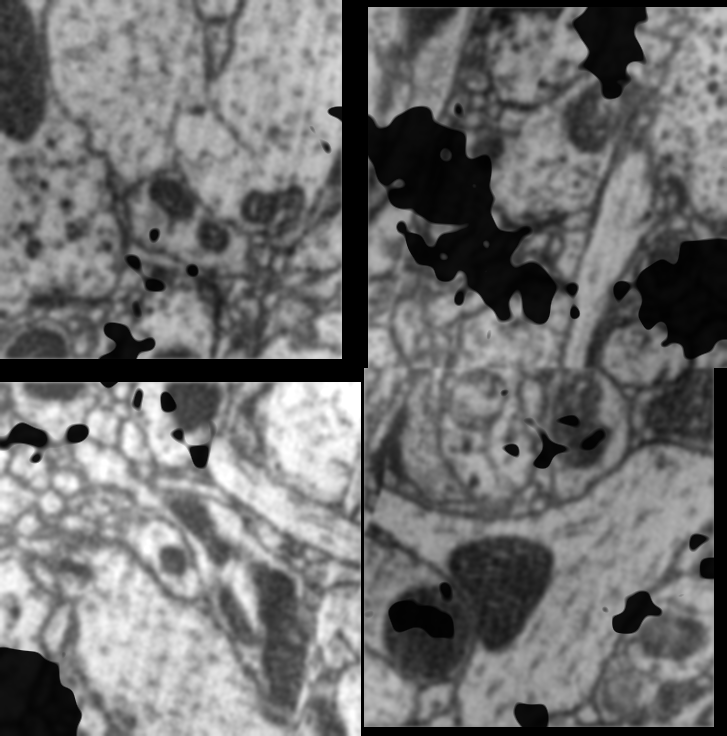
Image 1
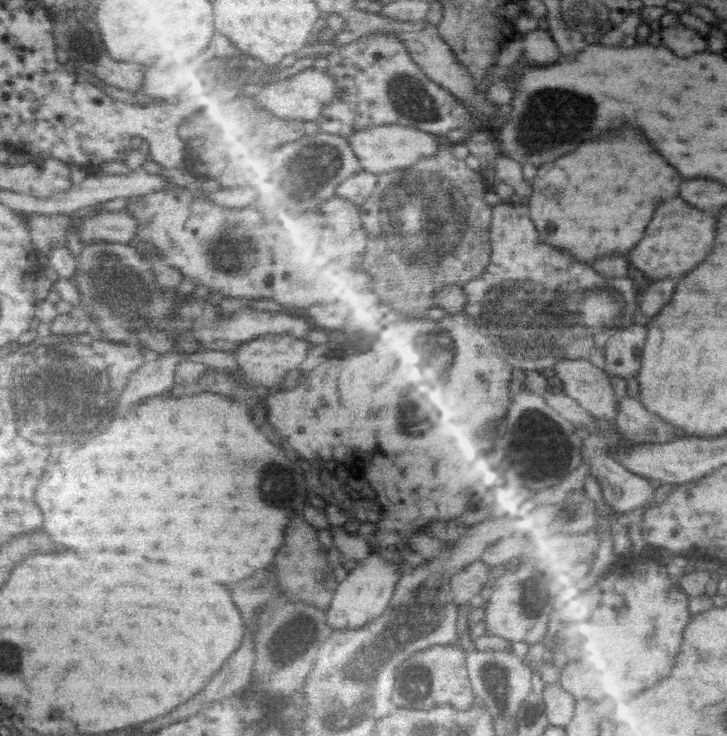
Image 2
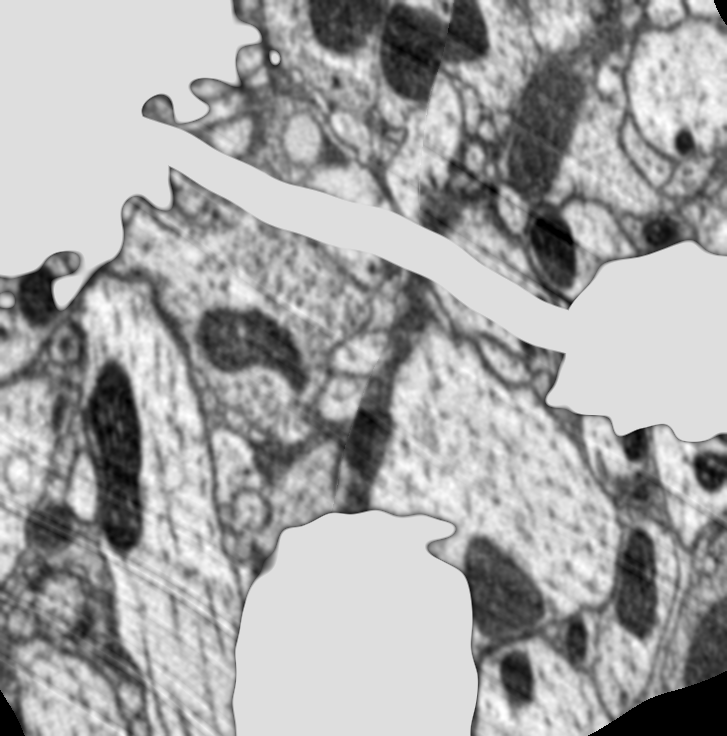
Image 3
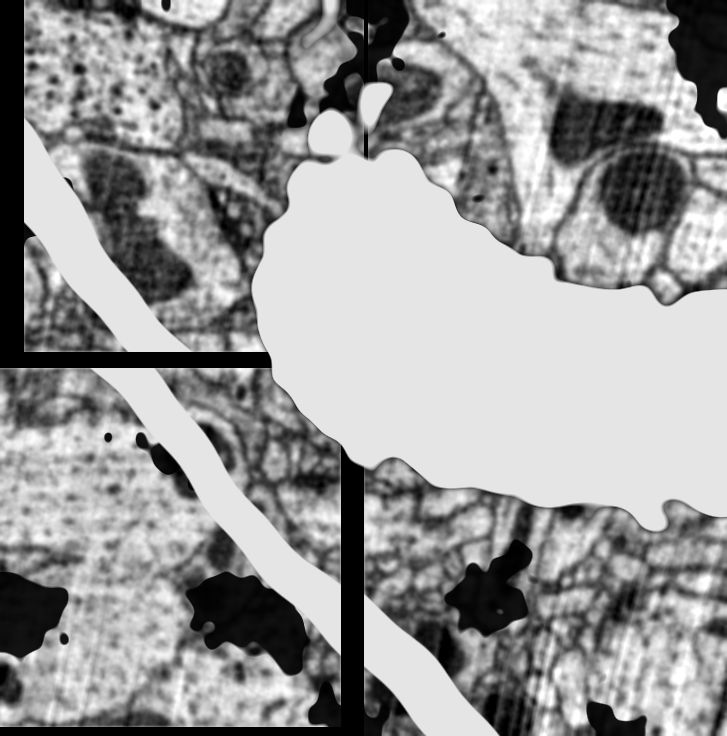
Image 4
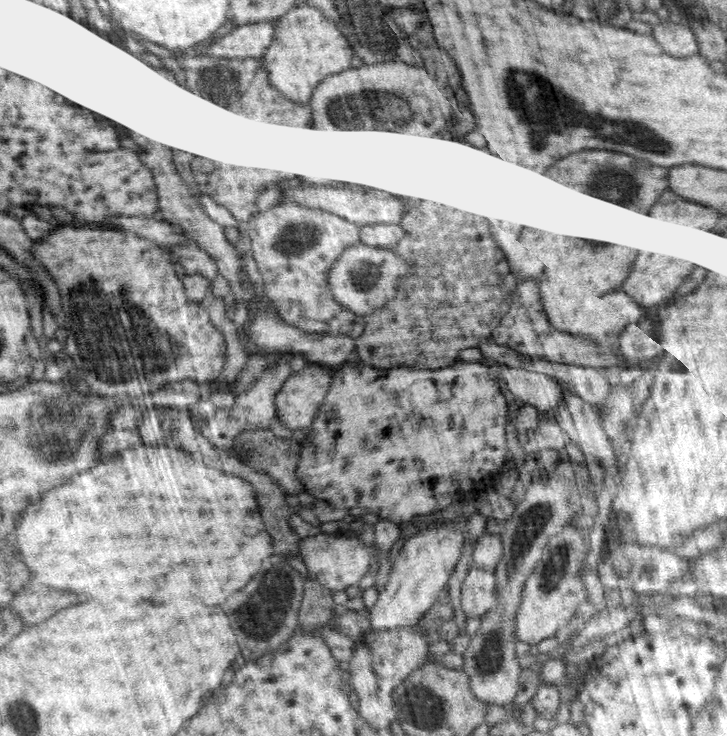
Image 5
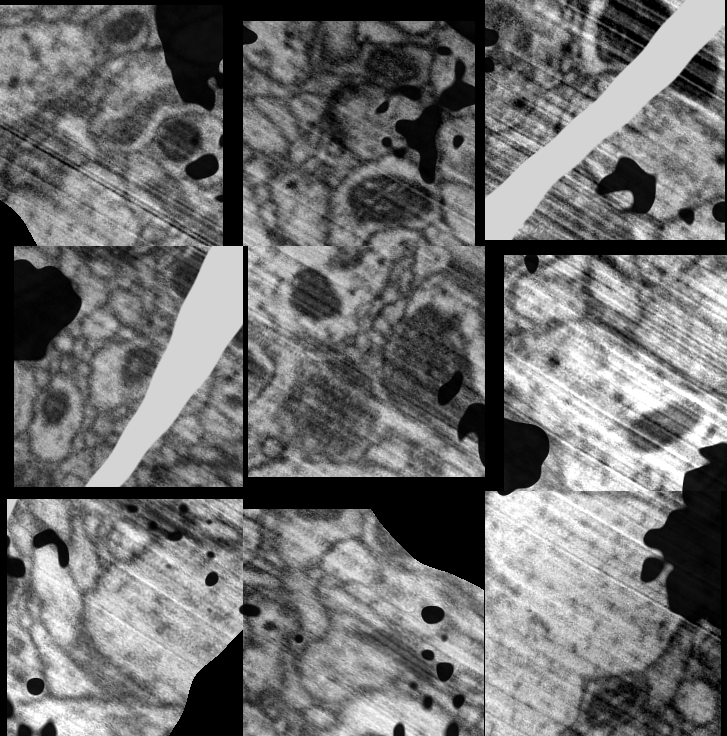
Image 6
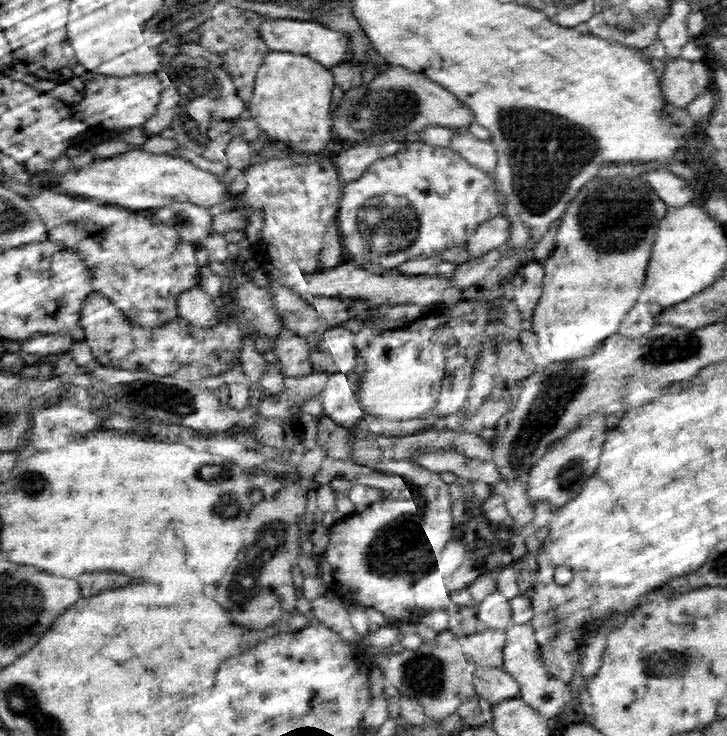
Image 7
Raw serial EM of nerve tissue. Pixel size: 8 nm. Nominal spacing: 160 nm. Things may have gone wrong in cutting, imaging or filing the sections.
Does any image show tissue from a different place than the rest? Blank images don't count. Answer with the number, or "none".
3

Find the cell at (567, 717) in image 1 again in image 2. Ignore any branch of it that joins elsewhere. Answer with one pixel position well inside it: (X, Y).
(681, 40)

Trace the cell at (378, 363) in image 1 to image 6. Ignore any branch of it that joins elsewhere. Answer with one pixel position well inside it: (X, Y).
(536, 298)

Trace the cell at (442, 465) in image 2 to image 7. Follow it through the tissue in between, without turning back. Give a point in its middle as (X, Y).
(402, 372)

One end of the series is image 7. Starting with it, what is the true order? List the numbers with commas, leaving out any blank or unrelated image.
7, 1, 4, 5, 6, 2

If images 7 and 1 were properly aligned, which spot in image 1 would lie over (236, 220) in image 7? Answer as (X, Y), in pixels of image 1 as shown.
(569, 269)

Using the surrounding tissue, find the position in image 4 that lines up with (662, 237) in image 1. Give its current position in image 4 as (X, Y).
(211, 89)

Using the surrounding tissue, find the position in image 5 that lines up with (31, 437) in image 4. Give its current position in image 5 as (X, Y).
(72, 477)

